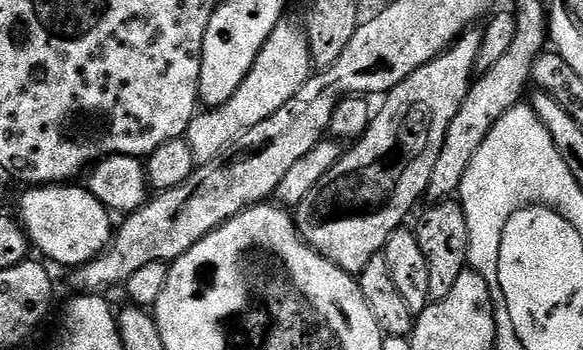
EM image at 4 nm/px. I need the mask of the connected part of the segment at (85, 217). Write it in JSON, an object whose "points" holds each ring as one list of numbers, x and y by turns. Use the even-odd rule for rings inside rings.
{"points":[[33,186,22,191,25,193,21,196,19,224,30,245,36,250,38,248,50,265,62,264,63,267,69,268,68,270,76,270,100,256,109,247,115,224,109,221,109,209,104,208,84,187,71,189]]}

